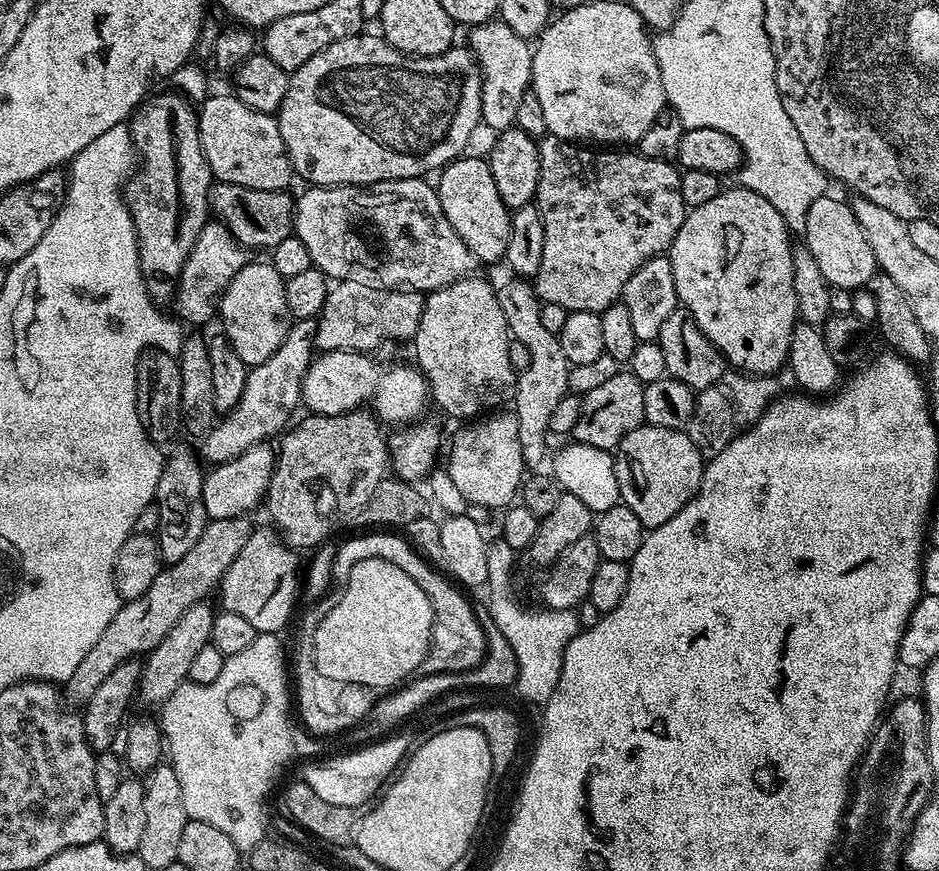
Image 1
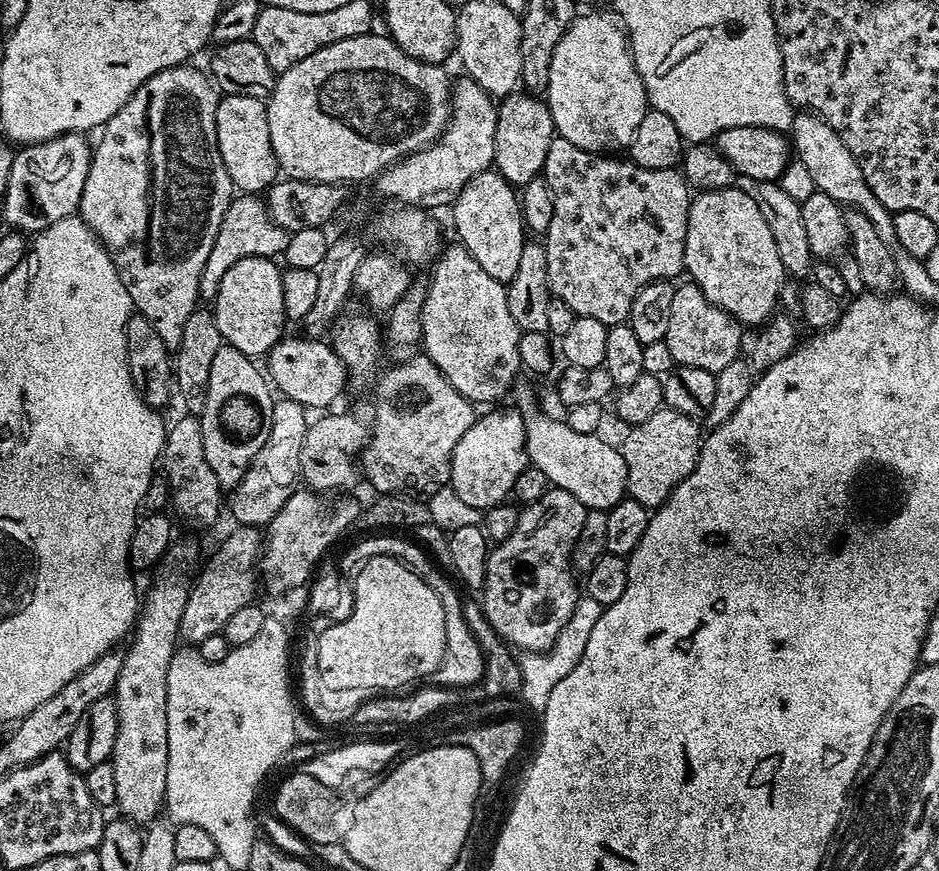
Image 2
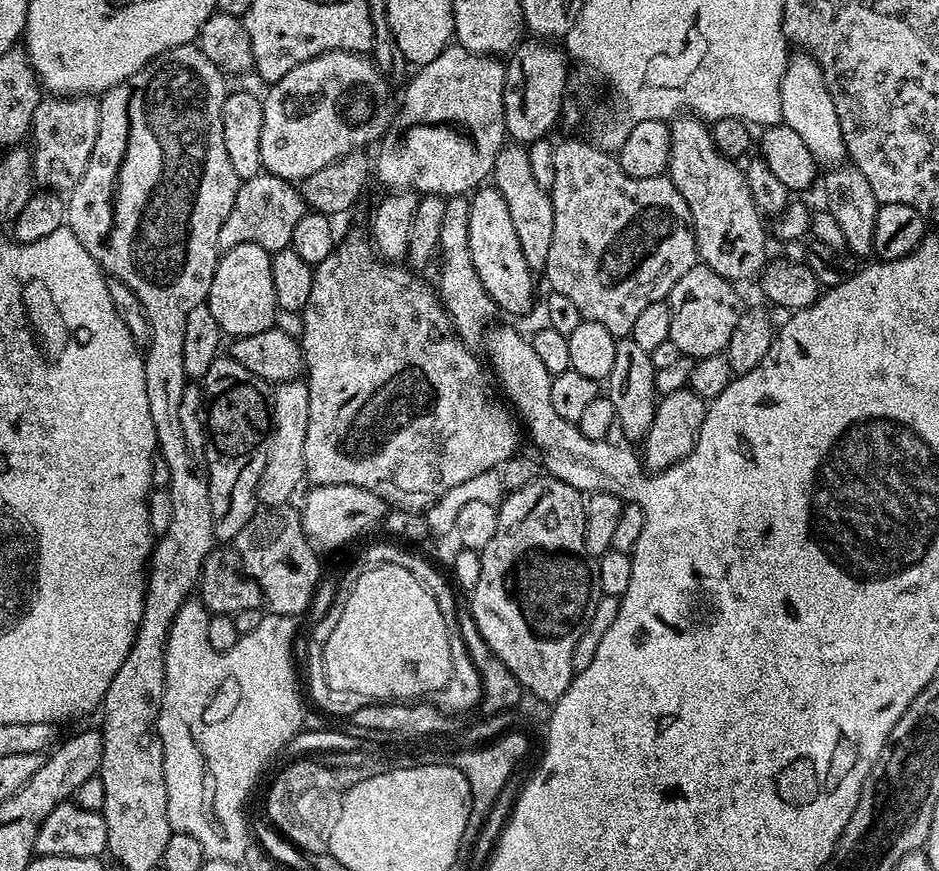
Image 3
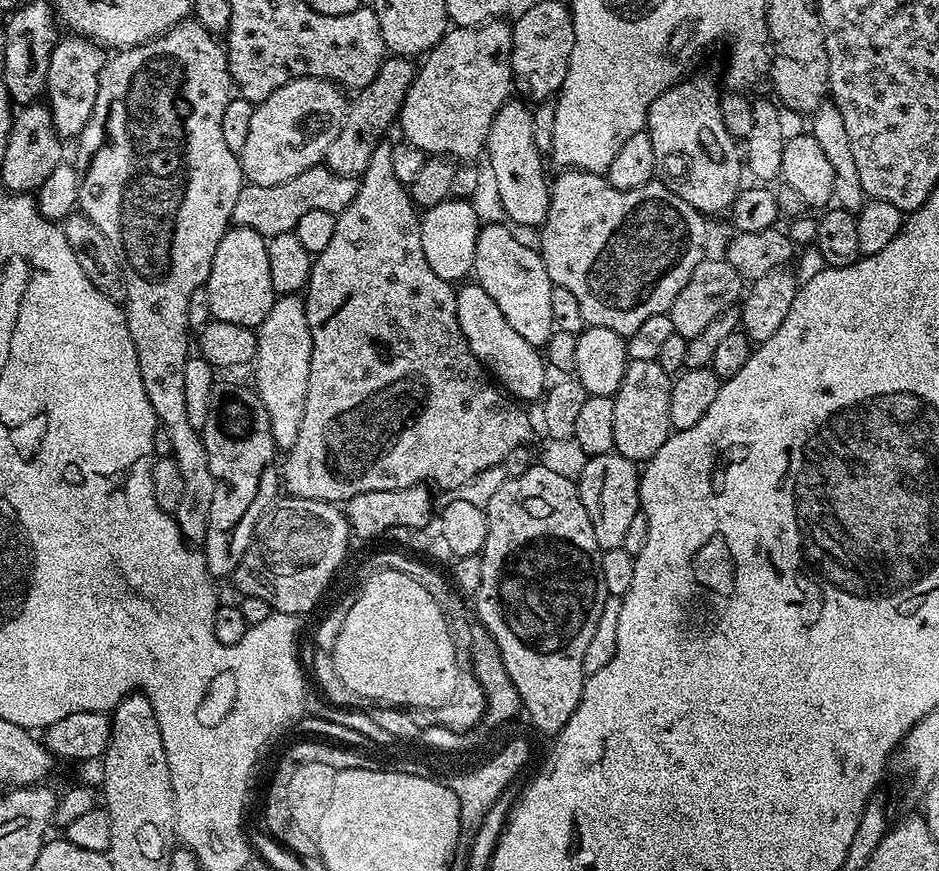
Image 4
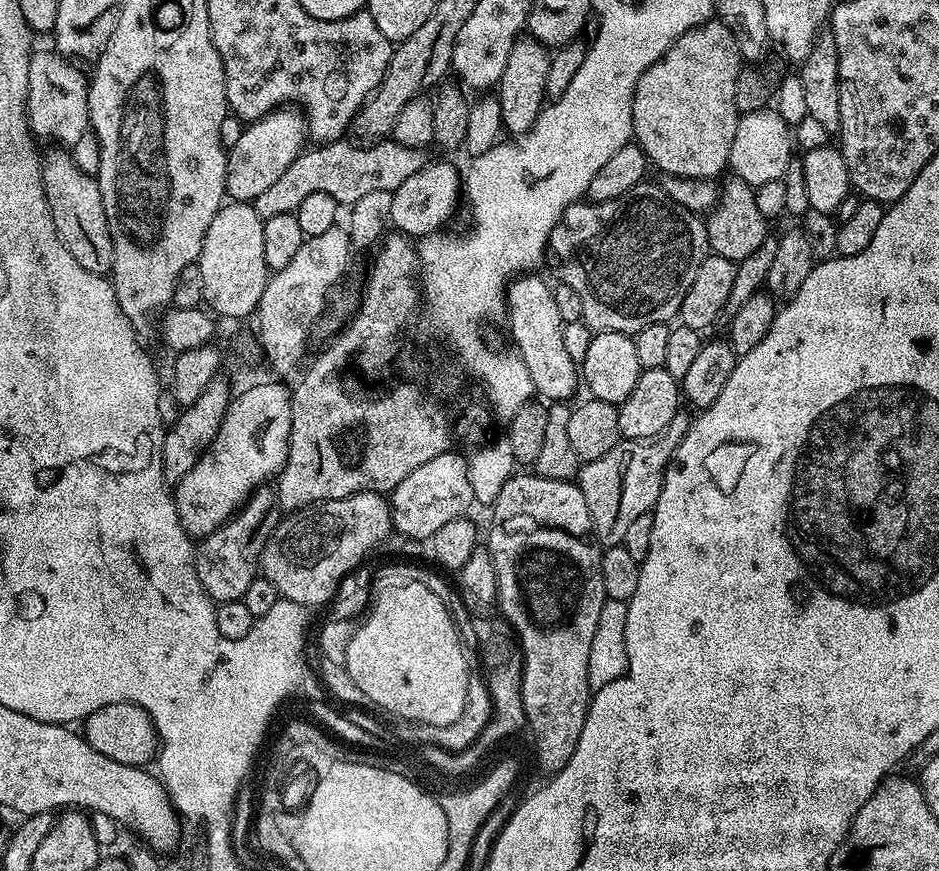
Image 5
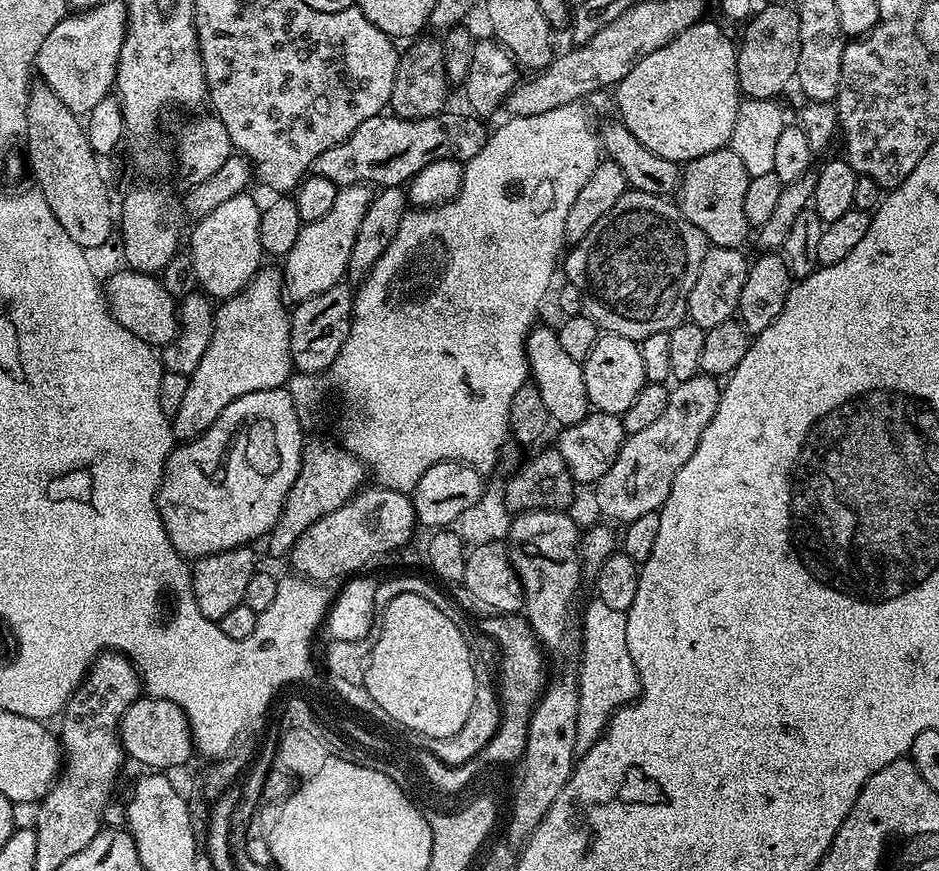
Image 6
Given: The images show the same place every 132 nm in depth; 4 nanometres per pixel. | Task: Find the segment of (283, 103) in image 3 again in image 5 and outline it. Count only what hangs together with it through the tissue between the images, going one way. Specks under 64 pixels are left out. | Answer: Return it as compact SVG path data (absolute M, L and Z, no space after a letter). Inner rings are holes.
M277 110L275 112L269 112L267 116L263 116L260 120L251 121L245 127L244 133L240 135L238 138L238 142L234 147L227 149L228 154L228 177L226 178L226 192L229 197L233 201L236 202L255 202L258 198L258 194L263 194L274 181L278 179L286 171L286 166L290 166L290 162L294 162L294 158L298 158L301 152L305 151L306 143L304 144L304 140L307 141L309 139L308 134L308 122L304 119L303 111L300 110Z

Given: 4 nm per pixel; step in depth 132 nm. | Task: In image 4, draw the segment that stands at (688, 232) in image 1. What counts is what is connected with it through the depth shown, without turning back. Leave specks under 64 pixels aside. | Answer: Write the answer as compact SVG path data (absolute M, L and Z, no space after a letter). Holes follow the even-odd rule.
M692 74L654 98L648 108L646 131L654 142L659 183L701 214L725 211L742 187L742 152L730 130L722 126L721 95L714 81Z

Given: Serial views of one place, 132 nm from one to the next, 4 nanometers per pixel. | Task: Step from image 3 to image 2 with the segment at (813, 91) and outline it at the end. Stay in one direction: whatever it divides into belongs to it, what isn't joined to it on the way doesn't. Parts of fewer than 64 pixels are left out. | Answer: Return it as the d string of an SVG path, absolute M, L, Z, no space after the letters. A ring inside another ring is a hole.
M811 110L797 111L792 117L790 144L795 155L796 152L800 155L797 156L799 164L806 166L810 178L816 183L819 191L834 198L836 203L841 206L855 206L866 214L866 218L870 218L874 230L882 239L887 241L893 239L893 213L884 208L882 202L878 202L878 198L874 198L870 186L866 186L864 175L854 154L850 154L850 150L846 150L846 142L842 142L842 138L838 138L836 131L826 121L821 120Z

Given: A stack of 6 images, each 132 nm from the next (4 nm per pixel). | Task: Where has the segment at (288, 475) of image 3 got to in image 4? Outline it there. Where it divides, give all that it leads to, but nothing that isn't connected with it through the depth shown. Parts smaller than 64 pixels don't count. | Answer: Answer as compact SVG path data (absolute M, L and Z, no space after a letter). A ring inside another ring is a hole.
M299 295L280 296L270 306L270 314L255 329L256 334L256 393L262 398L262 406L266 406L266 414L270 414L270 430L277 449L287 450L294 446L294 438L298 438L298 426L302 426L302 410L306 410L306 386L310 382L310 354L312 339L310 326L306 318L303 299Z

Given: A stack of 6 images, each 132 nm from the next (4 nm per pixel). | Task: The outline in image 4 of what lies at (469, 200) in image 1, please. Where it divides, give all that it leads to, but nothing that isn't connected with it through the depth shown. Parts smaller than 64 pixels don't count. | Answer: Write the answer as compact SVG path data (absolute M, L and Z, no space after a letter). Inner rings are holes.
M485 223L481 227L473 264L474 280L482 286L482 290L486 290L486 294L490 294L490 298L494 298L498 310L506 314L506 322L514 326L516 333L535 348L543 349L554 331L550 318L550 290L554 285L550 274L546 274L539 251L533 245L531 248L516 240L511 232L513 229L504 224Z

